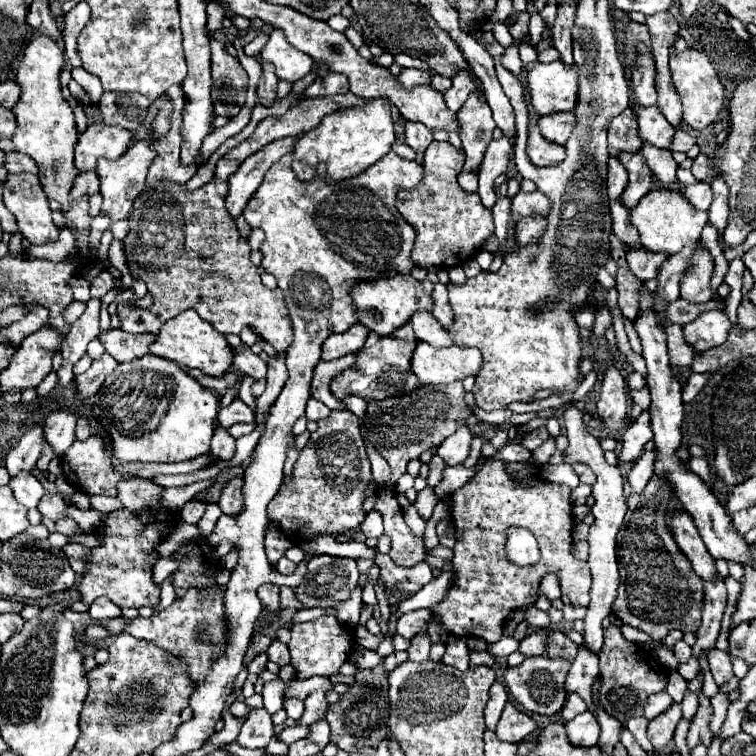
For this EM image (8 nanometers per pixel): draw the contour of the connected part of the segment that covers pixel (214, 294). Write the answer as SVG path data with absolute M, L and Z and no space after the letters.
M212 176L208 184L198 190L188 192L184 186L178 186L168 180L160 180L156 188L146 188L148 200L142 208L136 208L128 220L130 230L122 240L126 252L126 264L134 280L140 280L148 286L154 302L148 308L128 306L126 302L118 304L120 328L128 334L158 334L160 326L178 316L188 308L194 308L200 318L214 322L214 328L220 334L240 334L244 326L252 328L264 342L274 350L286 350L292 340L292 322L284 294L280 288L268 290L258 274L258 268L250 262L248 236L240 236L234 218L224 208L224 198L228 194L228 182Z

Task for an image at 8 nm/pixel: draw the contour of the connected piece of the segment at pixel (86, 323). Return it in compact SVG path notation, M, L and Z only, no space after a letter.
M90 298L86 304L86 312L72 324L70 334L66 336L66 346L62 348L62 368L58 370L58 382L66 386L72 376L72 366L82 358L90 340L98 336L98 312L100 312L100 298Z

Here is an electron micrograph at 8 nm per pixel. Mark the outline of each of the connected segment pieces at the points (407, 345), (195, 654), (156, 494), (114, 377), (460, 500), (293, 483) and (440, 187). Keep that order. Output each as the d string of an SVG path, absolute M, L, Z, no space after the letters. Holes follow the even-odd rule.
M410 322L402 326L402 330L398 330L398 336L380 336L376 332L370 332L364 350L356 356L356 366L338 372L332 378L330 392L338 400L344 400L346 396L360 396L366 402L370 400L380 402L384 398L394 398L400 394L404 396L410 390L420 388L420 380L414 376L410 368L414 348L416 348L416 338L414 338L414 330Z
M216 586L216 588L210 588L210 590L188 590L184 598L174 600L174 604L168 606L164 612L152 614L150 618L138 616L132 622L128 622L124 626L124 630L132 632L132 636L138 638L138 640L154 642L158 648L162 648L168 654L186 662L190 678L198 684L198 682L202 682L204 674L210 670L212 658L218 658L218 654L222 654L222 650L226 646L226 624L224 624L224 602L222 602L222 598L224 598L224 586Z
M130 478L118 482L118 500L124 504L122 510L114 510L106 514L104 526L100 534L96 536L102 546L92 550L90 562L88 562L88 574L84 574L80 582L80 594L82 602L92 604L100 596L112 598L118 606L156 606L160 600L160 586L152 580L152 566L158 560L156 546L176 528L178 520L168 510L162 508L160 486L156 486L152 480L144 478Z
M146 354L138 360L120 364L110 374L94 396L92 416L110 434L112 460L114 462L182 462L210 452L210 440L216 428L216 416L220 410L220 396L212 388L204 388L178 364L166 362L154 354Z
M488 460L482 470L462 488L454 490L450 496L450 516L452 516L452 524L454 524L454 532L456 532L456 544L452 548L454 558L454 582L446 594L446 598L436 604L434 608L430 608L430 612L434 616L438 616L442 628L452 634L452 636L478 636L484 638L488 644L494 644L502 638L502 624L506 620L506 616L516 610L516 608L524 608L536 602L538 598L538 584L546 574L556 574L562 582L562 594L570 598L572 606L588 606L590 596L590 568L586 562L580 562L572 556L572 504L570 504L570 488L566 484L550 484L550 482L538 482L536 486L526 488L522 480L512 478L502 460ZM508 526L522 526L528 528L540 546L542 558L538 564L534 566L524 566L518 568L512 562L506 560L504 554L504 542L506 542L506 530Z
M334 410L328 418L318 422L318 430L312 432L306 448L300 450L292 476L284 478L278 494L270 500L268 518L276 520L280 532L294 544L308 542L318 536L336 538L346 532L352 532L346 540L366 542L360 524L366 518L362 502L370 482L372 470L360 436L358 416L350 410Z
M432 142L424 152L424 180L410 192L398 194L396 208L416 230L412 260L420 268L452 268L472 260L482 242L494 232L492 212L486 210L478 194L460 188L456 176L464 166L464 152L448 142Z

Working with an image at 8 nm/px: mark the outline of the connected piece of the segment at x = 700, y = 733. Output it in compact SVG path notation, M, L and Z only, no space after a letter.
M699 693L700 706L698 706L698 712L694 716L694 722L688 730L688 738L686 738L686 744L688 748L692 750L694 746L698 746L698 740L704 744L704 746L710 746L712 742L712 734L710 734L710 728L708 728L708 722L710 722L710 716L712 716L712 706L710 706L710 700L703 693Z

